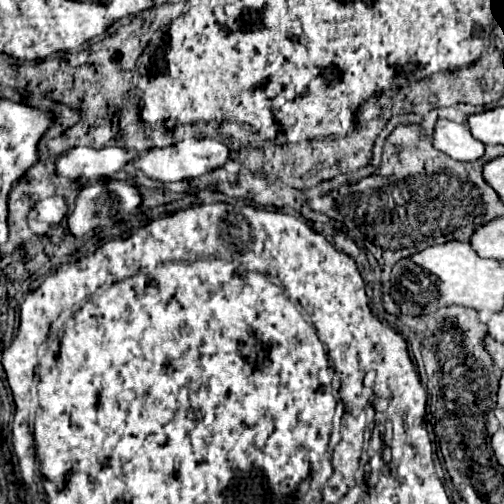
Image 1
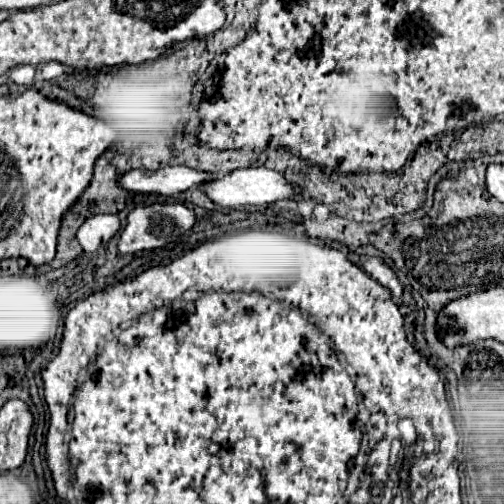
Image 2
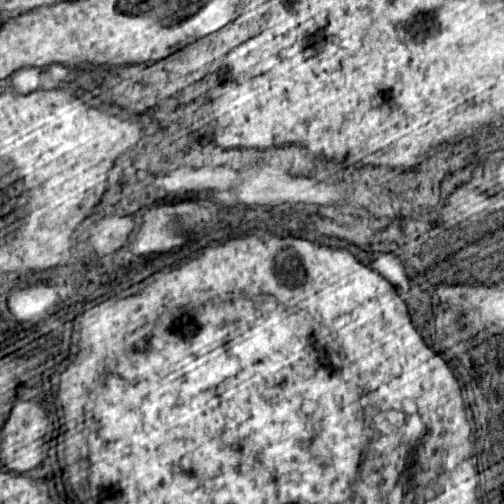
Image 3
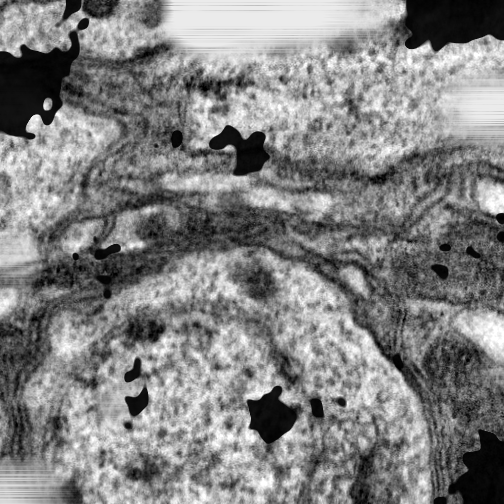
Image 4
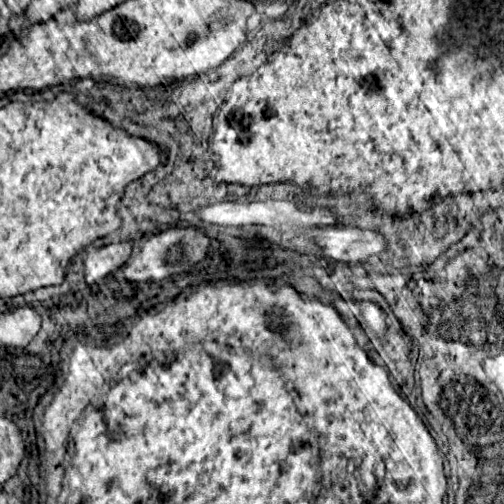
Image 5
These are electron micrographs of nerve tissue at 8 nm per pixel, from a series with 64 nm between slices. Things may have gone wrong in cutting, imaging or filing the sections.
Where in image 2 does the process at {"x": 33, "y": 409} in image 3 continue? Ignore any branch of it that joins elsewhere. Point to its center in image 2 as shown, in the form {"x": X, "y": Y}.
{"x": 7, "y": 440}

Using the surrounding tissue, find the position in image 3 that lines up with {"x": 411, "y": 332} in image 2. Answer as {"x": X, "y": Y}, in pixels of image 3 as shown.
{"x": 419, "y": 328}

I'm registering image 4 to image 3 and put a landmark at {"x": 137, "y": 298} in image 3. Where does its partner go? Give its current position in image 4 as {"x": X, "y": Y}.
{"x": 98, "y": 300}

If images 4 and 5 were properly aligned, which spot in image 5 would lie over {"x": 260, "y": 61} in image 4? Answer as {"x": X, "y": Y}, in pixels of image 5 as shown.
{"x": 285, "y": 95}

